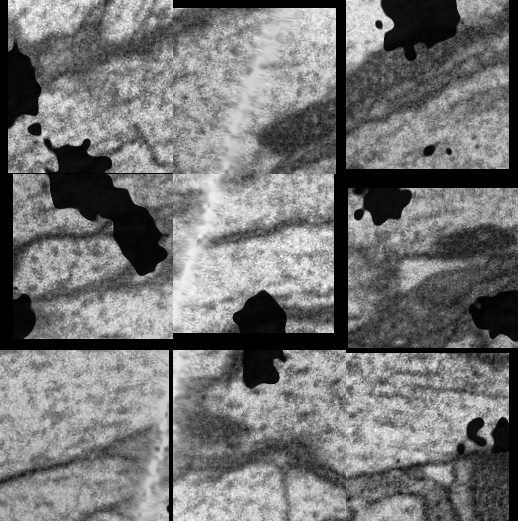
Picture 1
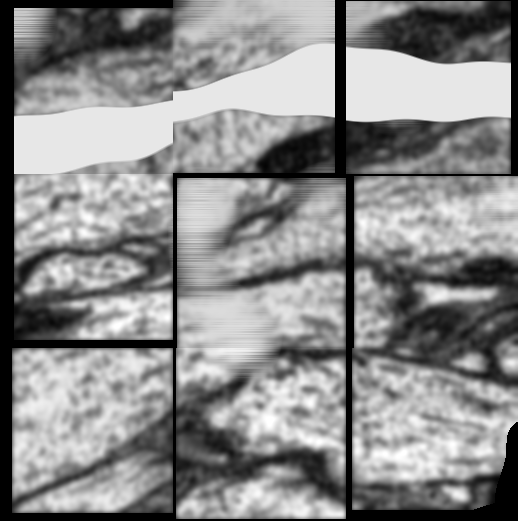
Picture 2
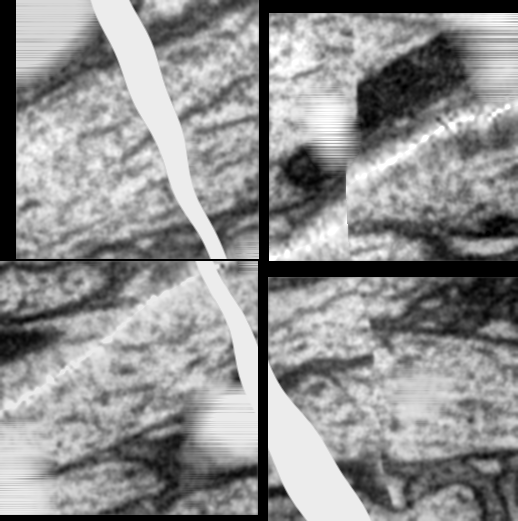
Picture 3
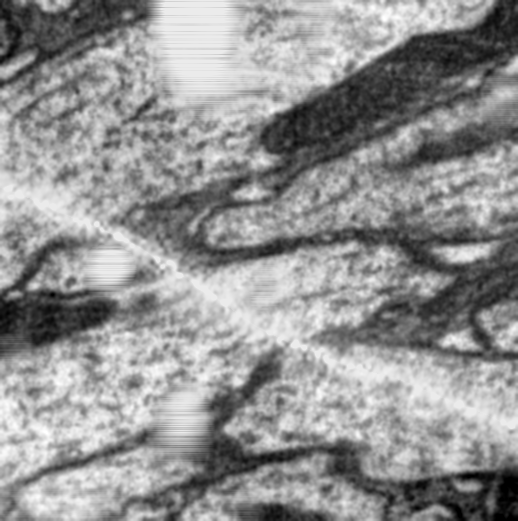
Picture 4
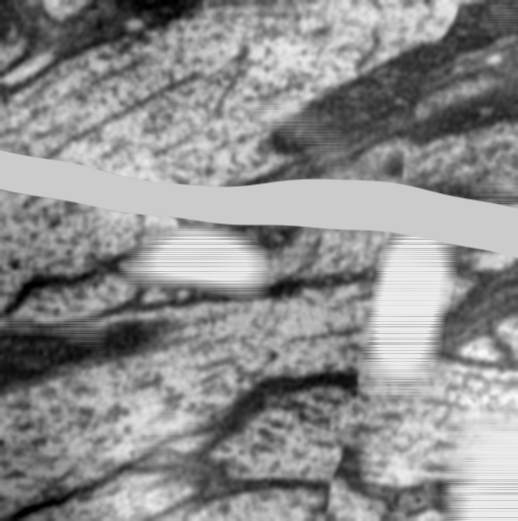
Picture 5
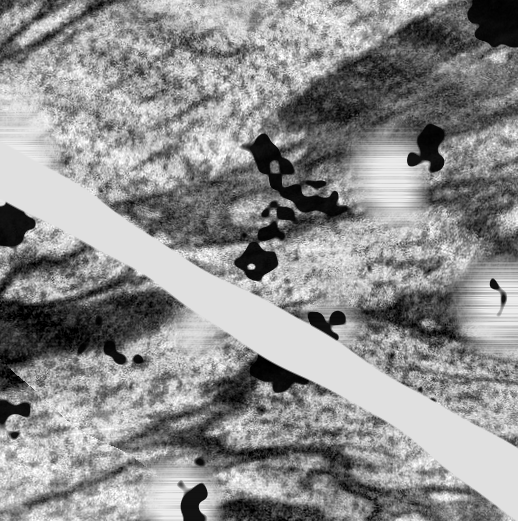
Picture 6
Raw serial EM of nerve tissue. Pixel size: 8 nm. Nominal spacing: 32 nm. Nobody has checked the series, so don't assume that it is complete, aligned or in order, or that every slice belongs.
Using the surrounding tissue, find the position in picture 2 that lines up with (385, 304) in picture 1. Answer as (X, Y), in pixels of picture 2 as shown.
(391, 328)

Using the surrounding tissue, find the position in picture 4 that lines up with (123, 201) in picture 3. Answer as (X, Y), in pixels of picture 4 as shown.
(120, 170)

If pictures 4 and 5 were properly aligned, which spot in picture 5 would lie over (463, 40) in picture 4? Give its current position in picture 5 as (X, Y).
(482, 13)

